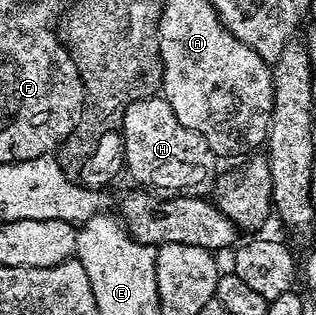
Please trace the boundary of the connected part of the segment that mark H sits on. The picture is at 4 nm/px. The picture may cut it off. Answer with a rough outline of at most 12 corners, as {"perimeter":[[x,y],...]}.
{"perimeter":[[160,95],[127,105],[124,167],[142,189],[214,191],[219,157]]}

